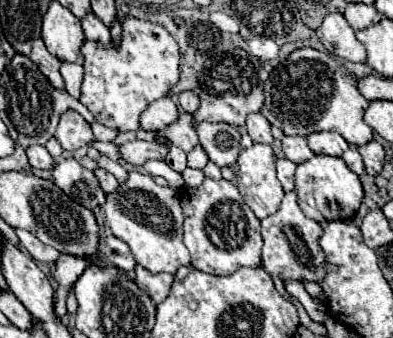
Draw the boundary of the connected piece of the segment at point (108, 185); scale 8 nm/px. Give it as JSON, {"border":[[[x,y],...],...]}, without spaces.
{"border":[[[96,168],[94,174],[96,174],[96,178],[98,178],[98,182],[100,182],[100,186],[102,186],[104,192],[114,192],[118,188],[118,180],[110,172],[106,172],[102,168]]]}

